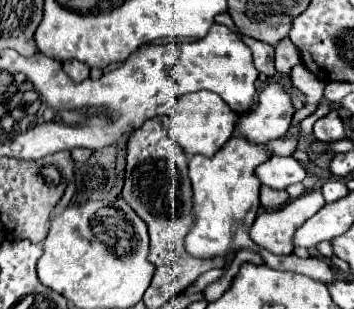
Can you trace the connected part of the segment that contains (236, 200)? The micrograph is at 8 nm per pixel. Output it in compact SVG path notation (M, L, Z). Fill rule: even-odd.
M234 134L224 148L214 154L212 158L206 156L194 156L190 160L190 180L192 180L192 188L194 188L194 216L196 216L196 224L190 230L190 234L186 236L186 250L192 256L198 258L212 258L216 254L228 256L230 250L240 250L240 248L252 248L258 250L256 244L248 238L248 226L252 224L252 214L258 214L260 210L260 200L258 200L258 190L260 190L260 182L256 176L256 168L266 162L272 156L272 150L266 144L254 144L250 140L246 140L242 134ZM232 220L242 220L242 228L238 228L232 234Z

